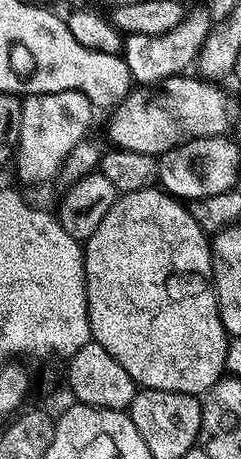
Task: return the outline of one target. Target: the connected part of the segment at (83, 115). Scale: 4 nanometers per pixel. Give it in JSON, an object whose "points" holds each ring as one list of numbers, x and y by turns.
{"points":[[69,91,27,95,23,101,24,119,20,121,20,134,16,149,18,176,26,184,53,181,62,163,77,143,87,139,96,108,82,92]]}

